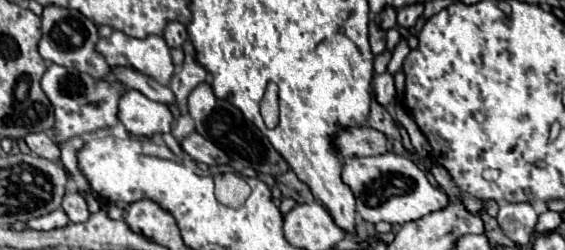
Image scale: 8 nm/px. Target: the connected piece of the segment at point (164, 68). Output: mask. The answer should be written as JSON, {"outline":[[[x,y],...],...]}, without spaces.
{"outline":[[[114,31],[112,37],[100,39],[100,53],[108,57],[108,65],[130,65],[156,79],[160,85],[168,85],[174,73],[170,47],[158,35],[136,39],[122,31]]]}

